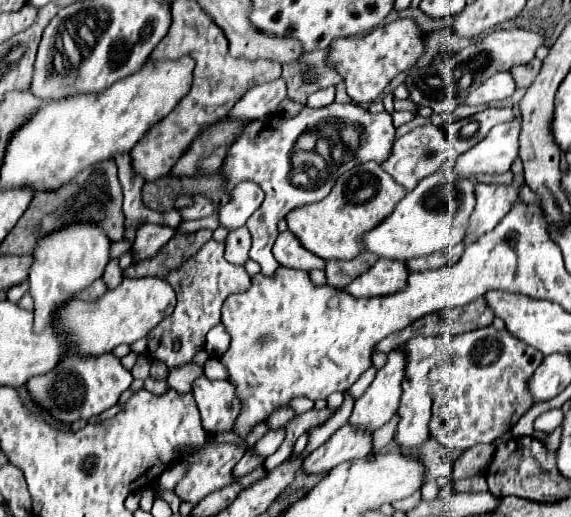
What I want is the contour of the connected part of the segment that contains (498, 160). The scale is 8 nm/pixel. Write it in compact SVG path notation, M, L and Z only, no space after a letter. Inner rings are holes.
M517 116L507 124L497 124L485 140L457 158L453 168L455 174L475 178L477 174L507 172L519 156L519 132L521 120Z

